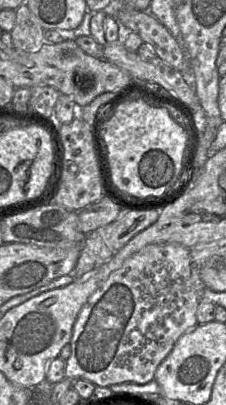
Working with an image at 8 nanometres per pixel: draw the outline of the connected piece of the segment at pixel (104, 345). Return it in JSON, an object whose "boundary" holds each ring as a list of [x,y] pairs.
{"boundary":[[[178,243],[149,244],[125,260],[81,308],[73,326],[65,378],[86,379],[102,387],[145,384],[153,380],[158,366],[169,355],[176,341],[198,325],[196,312],[200,295],[194,289],[191,268],[190,249]]]}

